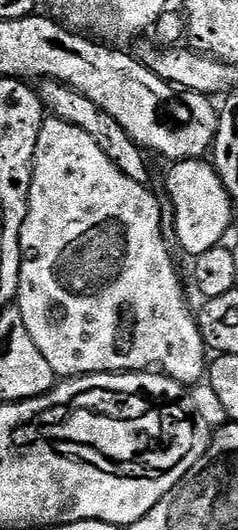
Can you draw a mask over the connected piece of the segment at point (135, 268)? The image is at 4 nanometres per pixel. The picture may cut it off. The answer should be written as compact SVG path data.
M49 116L40 128L38 143L32 160L32 182L28 192L28 214L22 223L20 232L20 291L18 308L22 315L22 323L26 323L26 331L30 331L30 339L34 339L34 347L42 351L46 363L56 373L57 378L87 377L89 375L111 375L113 373L147 373L159 371L165 377L173 377L178 384L192 387L196 380L206 373L206 346L200 334L200 323L194 309L188 306L188 297L184 294L184 285L176 274L176 265L172 262L173 250L163 241L159 230L159 203L156 201L148 185L134 183L134 179L126 179L106 155L82 131L82 127L74 127L62 119Z

